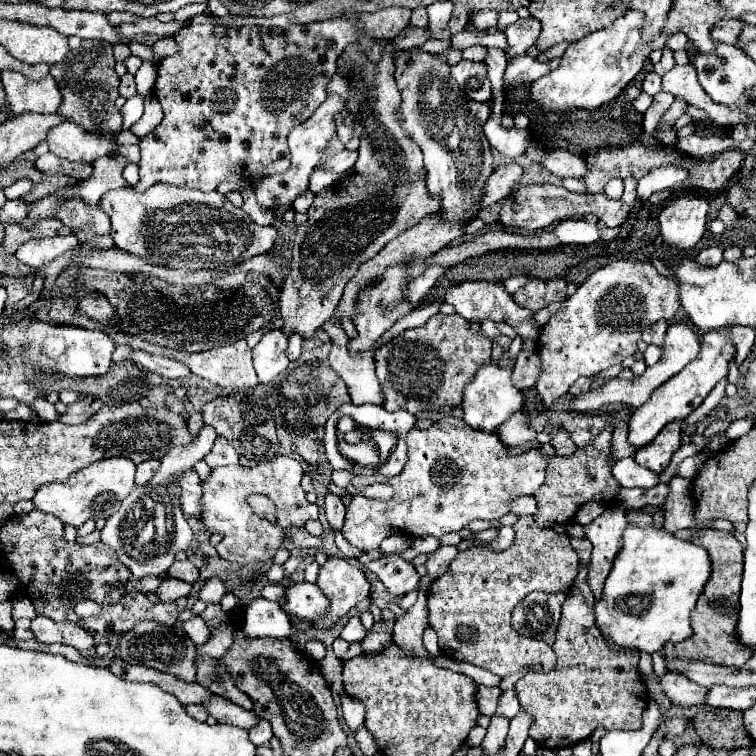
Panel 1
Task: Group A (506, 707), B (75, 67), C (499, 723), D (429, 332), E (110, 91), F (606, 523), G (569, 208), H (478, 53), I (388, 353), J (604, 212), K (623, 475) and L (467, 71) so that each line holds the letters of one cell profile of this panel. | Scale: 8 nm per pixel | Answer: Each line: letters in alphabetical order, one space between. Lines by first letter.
A
B E
C
D I
F
G J
H
K
L

